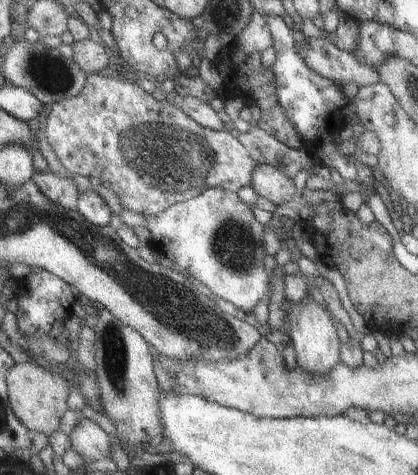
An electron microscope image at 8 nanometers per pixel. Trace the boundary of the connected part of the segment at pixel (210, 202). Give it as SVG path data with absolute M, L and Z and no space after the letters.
M219 186L207 188L195 198L177 202L157 216L147 216L144 223L145 228L149 230L147 246L155 252L158 265L175 270L187 276L189 280L195 280L197 284L205 286L212 294L233 303L246 318L251 317L250 313L262 298L270 295L270 277L265 268L265 256L268 252L263 246L267 242L265 227L255 219L253 207L241 201L237 191L225 190Z

